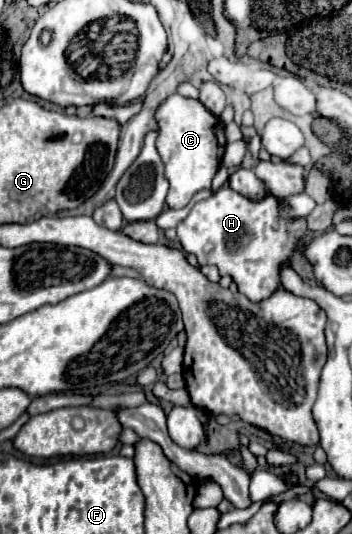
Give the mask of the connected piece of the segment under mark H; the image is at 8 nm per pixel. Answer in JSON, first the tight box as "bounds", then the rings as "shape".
{"bounds":[177,187,307,301],"shape":[[[221,187],[219,191],[211,193],[209,199],[203,199],[195,203],[191,213],[177,225],[177,237],[185,253],[191,253],[197,257],[199,265],[215,265],[223,275],[229,275],[233,283],[239,287],[239,291],[249,297],[249,301],[263,301],[269,297],[269,293],[275,293],[281,289],[281,265],[291,265],[295,249],[303,247],[303,239],[307,235],[307,219],[305,221],[279,221],[279,227],[273,227],[273,221],[277,221],[277,213],[281,213],[281,201],[273,197],[273,193],[265,191],[263,199],[251,199],[245,197],[231,187]]]}

